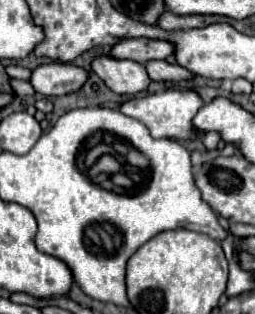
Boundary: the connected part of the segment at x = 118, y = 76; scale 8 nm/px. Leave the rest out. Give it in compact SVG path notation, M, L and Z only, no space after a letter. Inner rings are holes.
M110 54L96 56L92 60L92 72L104 80L104 84L116 94L138 94L150 84L150 78L140 62L118 60Z

